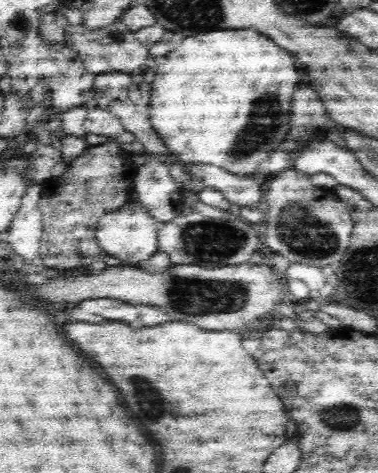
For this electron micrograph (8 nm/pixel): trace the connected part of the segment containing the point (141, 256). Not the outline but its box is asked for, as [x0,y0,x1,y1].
[96,198,163,267]

